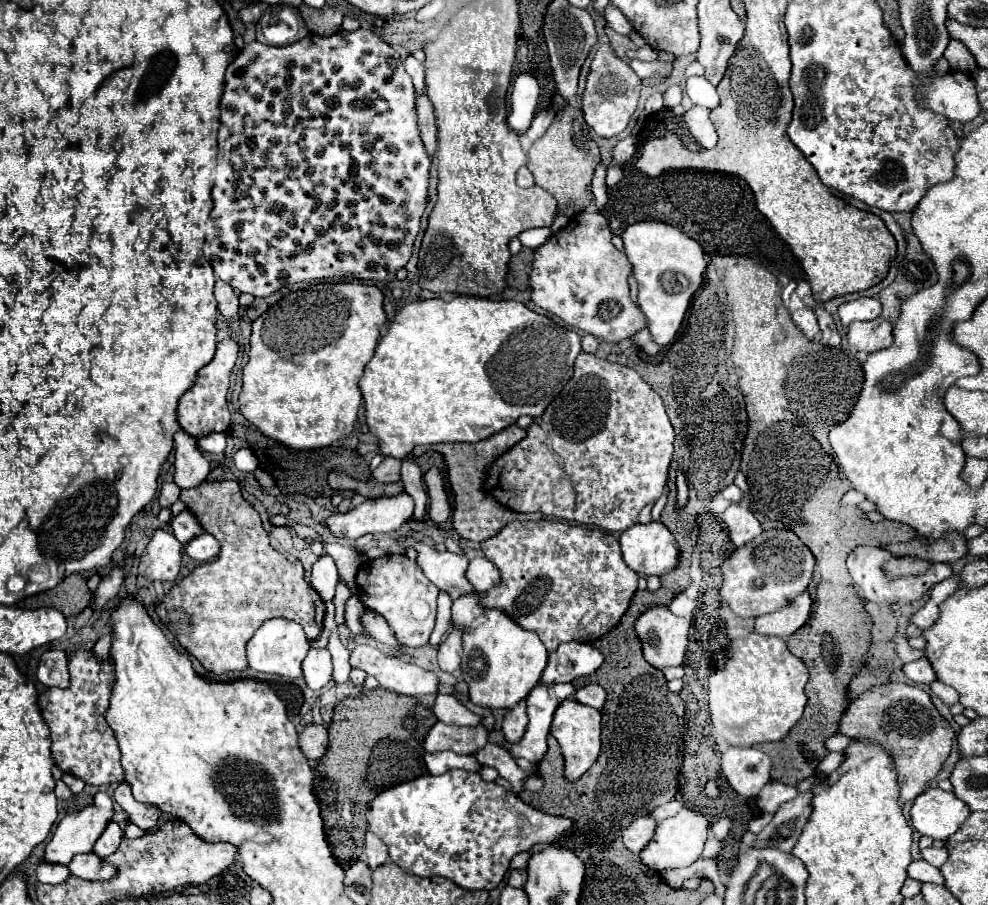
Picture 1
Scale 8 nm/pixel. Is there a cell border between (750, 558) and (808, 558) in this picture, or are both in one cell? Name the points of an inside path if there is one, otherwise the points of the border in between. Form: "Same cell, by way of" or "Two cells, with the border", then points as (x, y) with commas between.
Same cell, by way of (750, 565), (768, 569)

